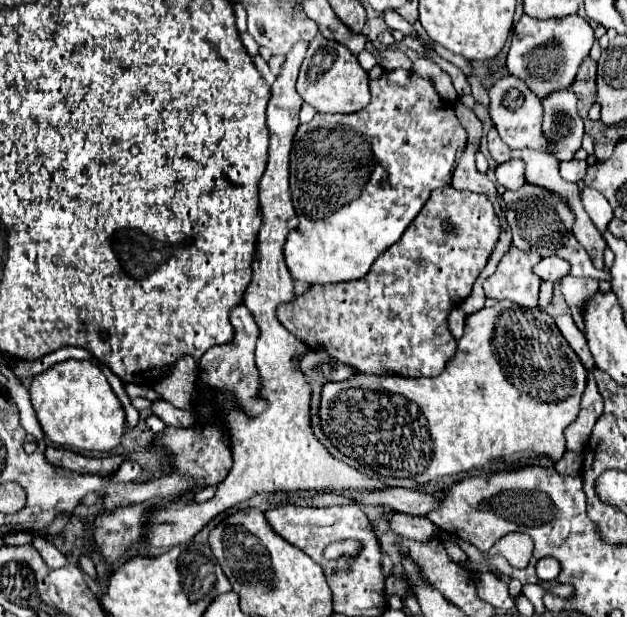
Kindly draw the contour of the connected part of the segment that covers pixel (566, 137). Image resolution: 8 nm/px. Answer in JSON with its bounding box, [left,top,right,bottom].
[542,91,584,159]

